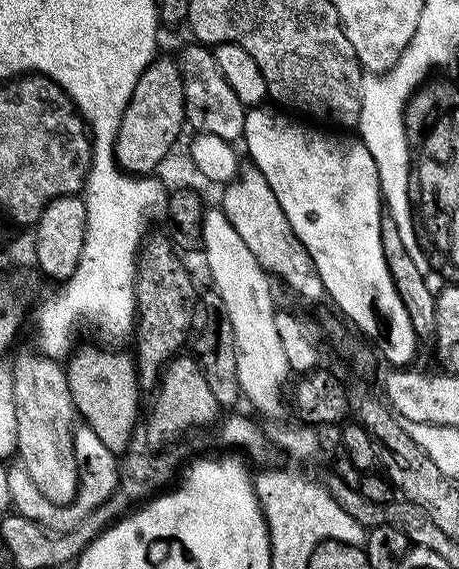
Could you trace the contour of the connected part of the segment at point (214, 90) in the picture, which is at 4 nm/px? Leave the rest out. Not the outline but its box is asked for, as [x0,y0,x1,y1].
[179,41,247,141]

